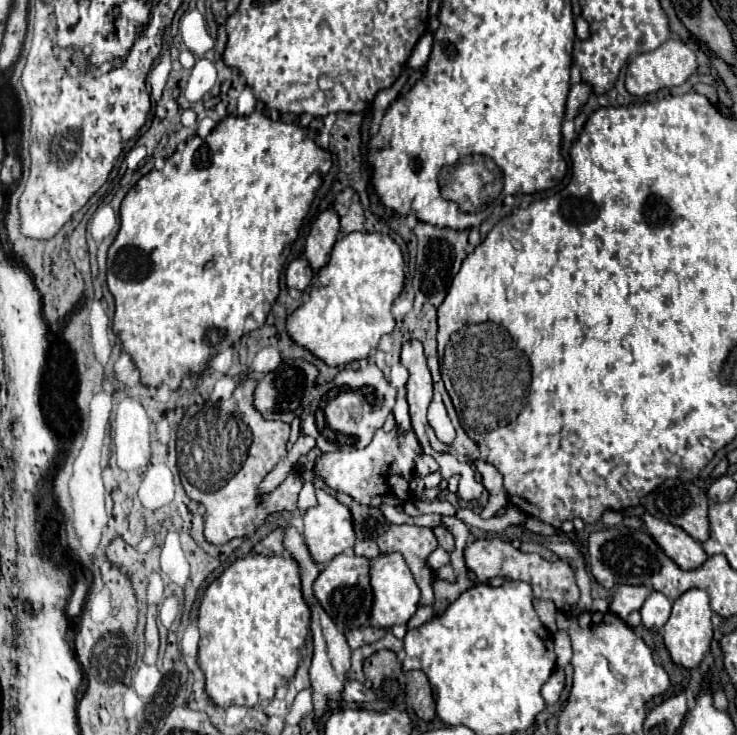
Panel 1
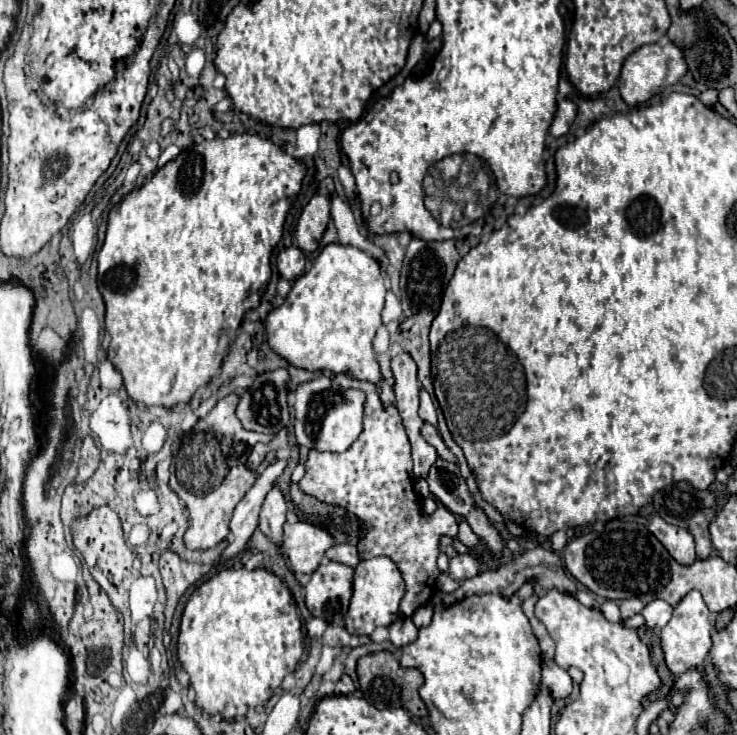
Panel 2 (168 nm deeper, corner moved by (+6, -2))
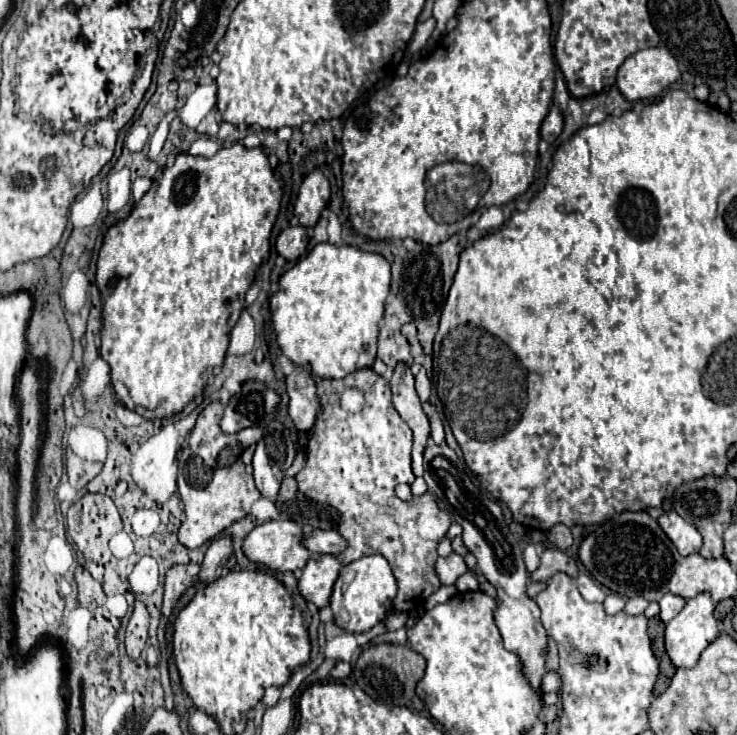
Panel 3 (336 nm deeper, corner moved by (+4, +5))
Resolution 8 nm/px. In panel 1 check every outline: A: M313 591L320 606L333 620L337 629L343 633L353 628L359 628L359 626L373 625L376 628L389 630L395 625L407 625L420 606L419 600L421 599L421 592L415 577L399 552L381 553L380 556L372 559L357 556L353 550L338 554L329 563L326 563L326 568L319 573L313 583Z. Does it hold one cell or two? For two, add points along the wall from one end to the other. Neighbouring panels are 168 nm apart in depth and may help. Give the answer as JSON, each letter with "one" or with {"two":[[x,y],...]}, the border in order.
{"A":{"two":[[370,559],[369,581],[373,594],[373,605],[369,617],[370,624]]}}

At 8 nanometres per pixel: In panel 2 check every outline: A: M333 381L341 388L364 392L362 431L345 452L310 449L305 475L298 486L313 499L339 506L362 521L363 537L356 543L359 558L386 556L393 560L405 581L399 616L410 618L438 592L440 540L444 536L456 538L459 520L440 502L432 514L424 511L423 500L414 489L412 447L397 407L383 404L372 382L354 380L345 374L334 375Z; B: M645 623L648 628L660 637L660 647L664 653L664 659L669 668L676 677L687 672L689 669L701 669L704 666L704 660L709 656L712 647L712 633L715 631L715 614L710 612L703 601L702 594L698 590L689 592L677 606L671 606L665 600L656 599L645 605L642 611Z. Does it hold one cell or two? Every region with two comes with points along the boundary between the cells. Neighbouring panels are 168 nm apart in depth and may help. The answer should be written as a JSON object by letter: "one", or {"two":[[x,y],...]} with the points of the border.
{"A":"one","B":{"two":[[674,607],[671,617],[660,629],[659,635]]}}

